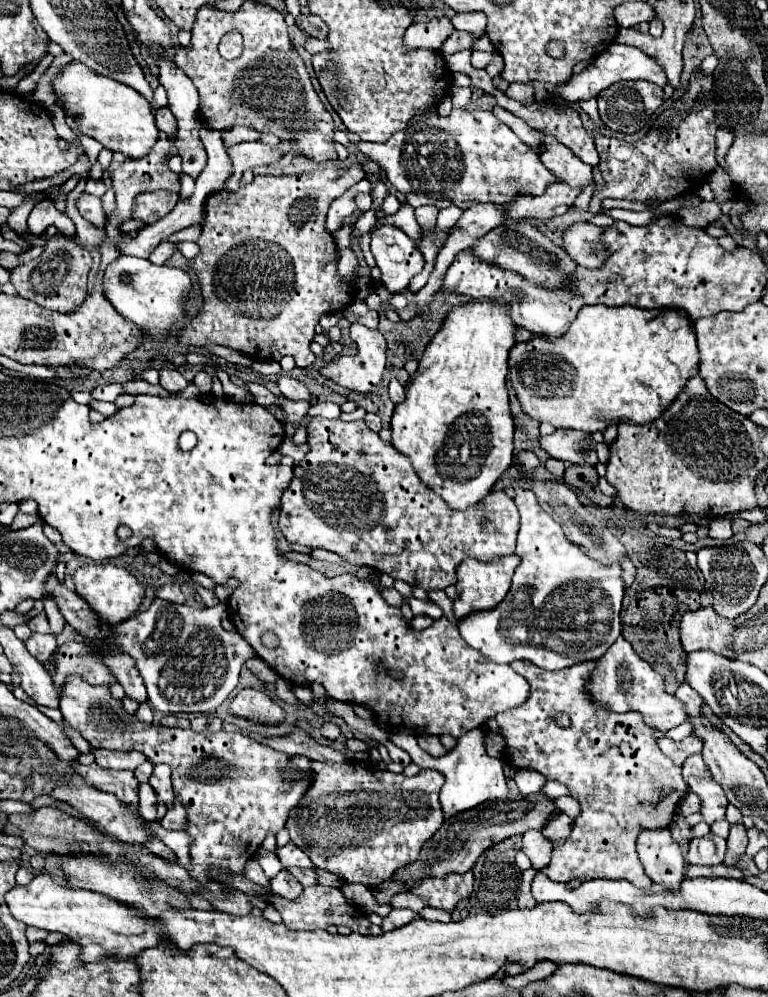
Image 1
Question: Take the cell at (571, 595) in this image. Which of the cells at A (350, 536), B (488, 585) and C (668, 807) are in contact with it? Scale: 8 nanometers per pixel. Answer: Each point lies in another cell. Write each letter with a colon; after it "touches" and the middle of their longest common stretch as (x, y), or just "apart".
A: touches (518, 525)
B: touches (502, 598)
C: touches (551, 670)

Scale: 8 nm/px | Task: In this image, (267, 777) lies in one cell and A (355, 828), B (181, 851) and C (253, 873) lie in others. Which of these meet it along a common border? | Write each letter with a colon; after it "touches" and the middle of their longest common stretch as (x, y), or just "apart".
A: touches (303, 795)
B: touches (188, 849)
C: touches (245, 864)

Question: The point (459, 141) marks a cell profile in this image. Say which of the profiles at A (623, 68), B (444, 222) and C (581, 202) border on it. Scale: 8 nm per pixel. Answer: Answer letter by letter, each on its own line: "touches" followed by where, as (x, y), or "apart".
A: apart
B: touches (458, 207)
C: apart

